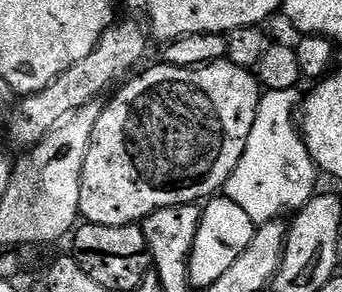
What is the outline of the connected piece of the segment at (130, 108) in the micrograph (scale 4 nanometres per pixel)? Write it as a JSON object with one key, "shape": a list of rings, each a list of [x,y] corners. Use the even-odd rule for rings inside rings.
{"shape":[[[227,58],[216,60],[213,64],[202,64],[200,68],[180,68],[164,62],[158,62],[154,68],[147,68],[137,74],[142,74],[142,76],[134,75],[132,78],[126,79],[116,89],[115,95],[117,97],[109,105],[107,103],[104,105],[99,116],[99,122],[95,124],[87,162],[83,162],[83,182],[81,183],[81,197],[79,198],[80,219],[86,224],[98,224],[99,226],[141,224],[155,210],[174,208],[180,204],[196,204],[216,197],[231,178],[235,166],[239,166],[239,158],[243,158],[247,138],[251,138],[251,126],[255,122],[255,114],[261,105],[263,85],[250,69],[240,68],[232,64]]]}

